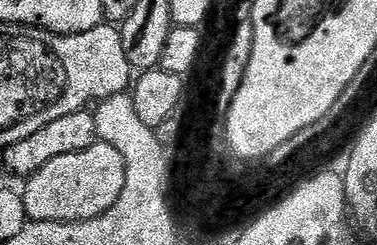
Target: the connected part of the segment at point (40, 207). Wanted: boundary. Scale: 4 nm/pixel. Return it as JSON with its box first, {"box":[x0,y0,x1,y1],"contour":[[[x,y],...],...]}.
{"box":[21,142,125,223],"contour":[[[99,142],[88,146],[88,150],[80,150],[76,154],[60,154],[60,158],[52,158],[48,166],[44,166],[25,181],[26,188],[21,189],[22,201],[31,221],[55,220],[60,223],[76,223],[78,220],[94,219],[104,214],[120,198],[124,180],[125,160],[121,153],[115,146]]]}

